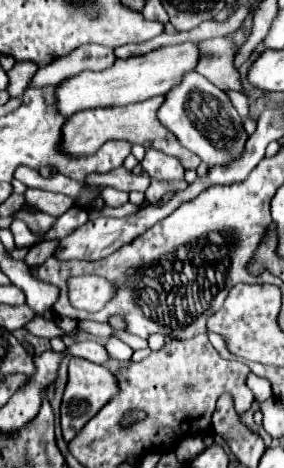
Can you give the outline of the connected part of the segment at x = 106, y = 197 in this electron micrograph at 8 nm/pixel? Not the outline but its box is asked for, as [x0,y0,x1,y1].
[100,187,129,207]

